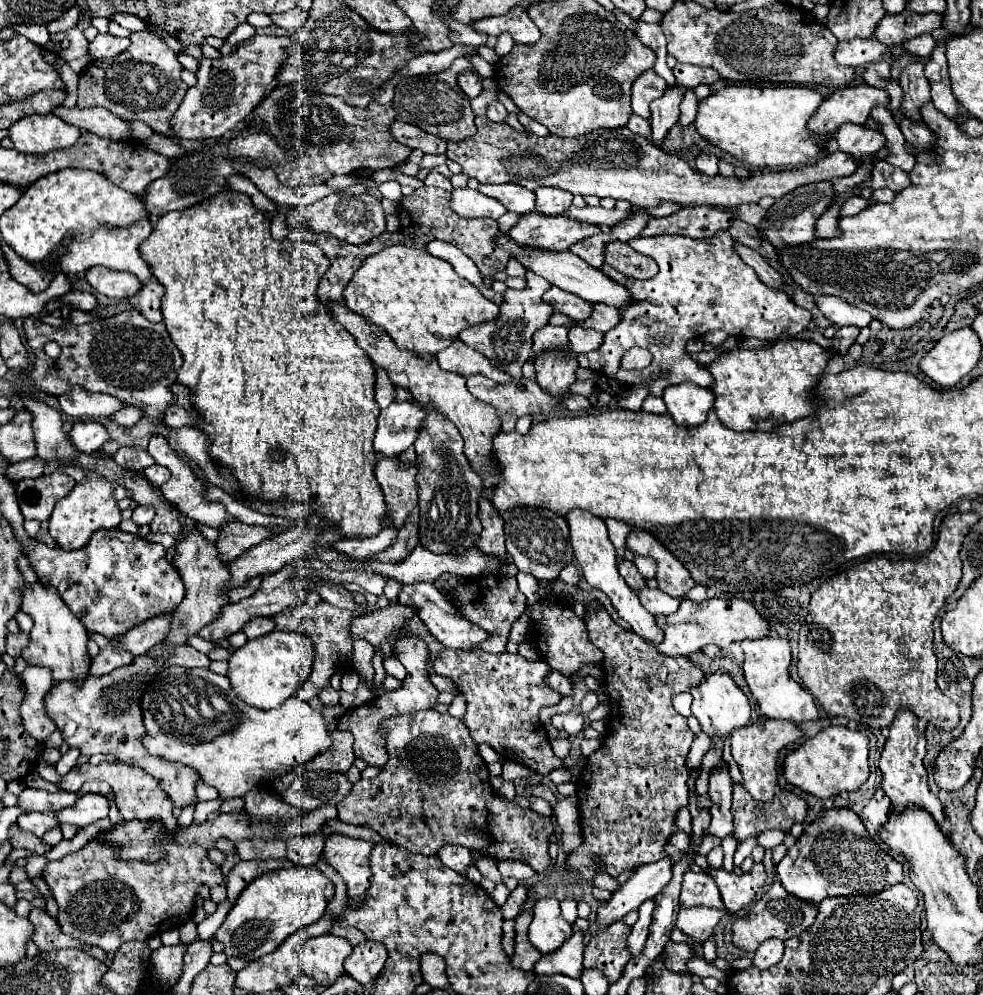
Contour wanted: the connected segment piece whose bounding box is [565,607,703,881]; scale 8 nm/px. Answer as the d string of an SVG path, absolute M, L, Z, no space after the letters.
M605 607L591 611L591 615L585 615L585 623L591 643L603 651L601 665L607 677L611 713L607 717L609 729L601 749L587 757L581 775L575 781L583 842L568 858L565 870L567 873L574 873L577 881L593 881L596 878L599 862L593 860L593 855L599 855L603 859L605 869L611 877L619 877L627 869L665 857L663 847L677 831L675 813L683 805L687 805L687 769L683 767L683 761L689 753L691 743L695 741L695 733L689 729L687 717L675 713L671 697L689 691L703 679L703 669L699 665L691 663L685 657L667 657L659 653L653 645L643 643L643 639L633 631L625 631L617 625Z

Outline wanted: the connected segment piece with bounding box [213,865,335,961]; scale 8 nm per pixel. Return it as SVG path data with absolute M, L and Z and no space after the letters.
M291 865L269 871L245 887L245 891L239 895L233 909L225 917L223 925L215 931L213 939L225 945L223 953L227 957L255 961L275 951L297 929L307 927L323 917L325 907L333 895L333 883L317 867Z

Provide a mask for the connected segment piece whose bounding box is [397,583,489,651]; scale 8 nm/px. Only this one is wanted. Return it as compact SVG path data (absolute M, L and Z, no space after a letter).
M417 583L417 585L401 585L401 593L399 593L399 603L407 605L411 609L417 611L417 617L425 623L425 627L429 629L429 633L441 641L445 647L453 647L453 649L473 649L477 643L485 641L489 635L475 627L473 623L469 623L463 615L459 615L459 611L453 607L453 603L449 599L445 599L445 595L433 585L433 583Z

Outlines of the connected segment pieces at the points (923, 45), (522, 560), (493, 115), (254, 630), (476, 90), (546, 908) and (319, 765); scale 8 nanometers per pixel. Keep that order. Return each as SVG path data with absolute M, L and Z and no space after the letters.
M927 33L927 35L921 35L919 39L911 39L911 41L907 41L903 47L907 47L907 51L911 51L913 55L929 57L929 53L931 53L933 47L935 47L935 41L933 41L933 37Z
M515 507L501 513L505 521L505 547L519 571L531 573L533 577L555 581L559 571L573 561L573 549L569 543L569 527L565 519L549 509L541 507Z
M493 101L491 105L489 105L489 109L487 109L487 117L491 119L491 121L501 121L501 123L505 123L505 119L507 119L507 109L503 107L503 103L499 103L499 101Z
M255 617L243 627L243 633L249 639L255 639L255 637L261 637L265 633L271 633L273 629L275 629L275 619L271 619L271 617Z
M463 71L459 75L459 87L473 99L481 93L481 77L475 73L475 71Z
M545 897L535 903L533 923L529 927L529 941L541 951L557 951L573 933L571 923L561 915L559 901L555 897Z
M331 731L331 747L311 759L305 769L327 769L327 771L347 771L355 761L353 755L353 739L349 731Z

